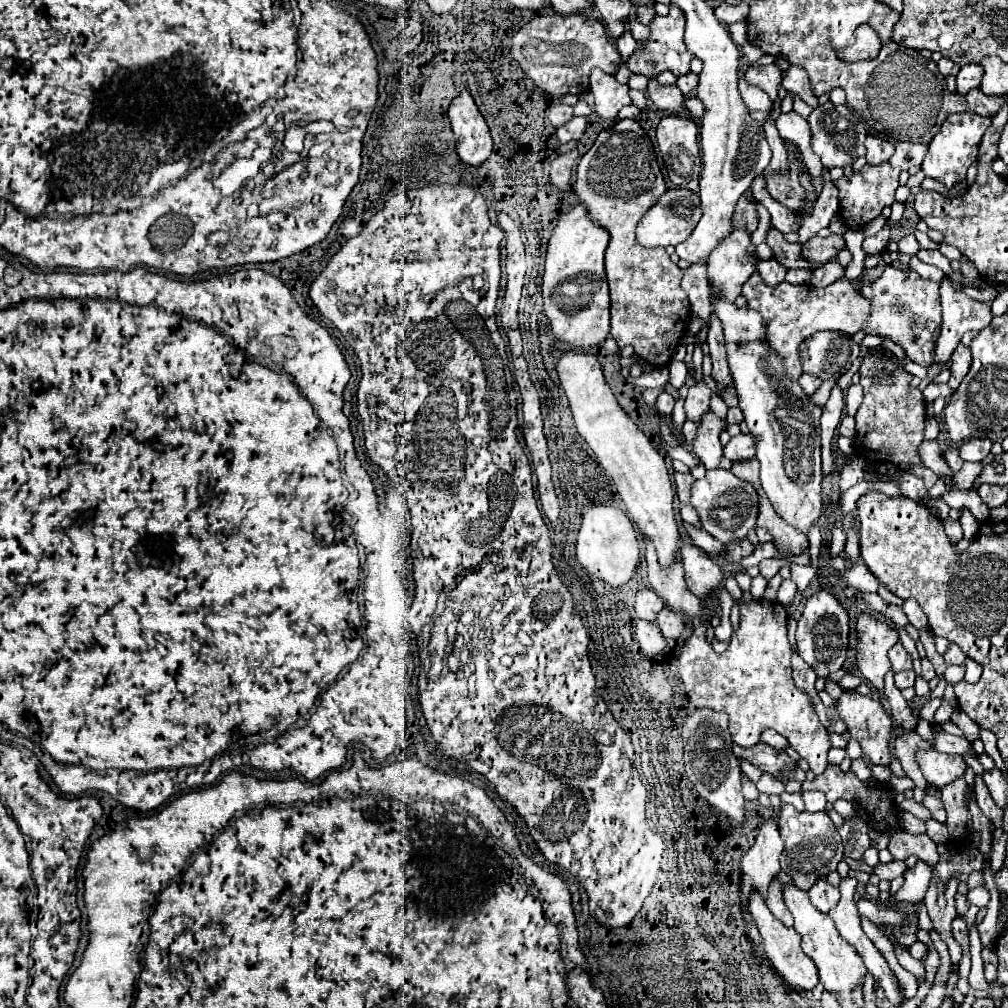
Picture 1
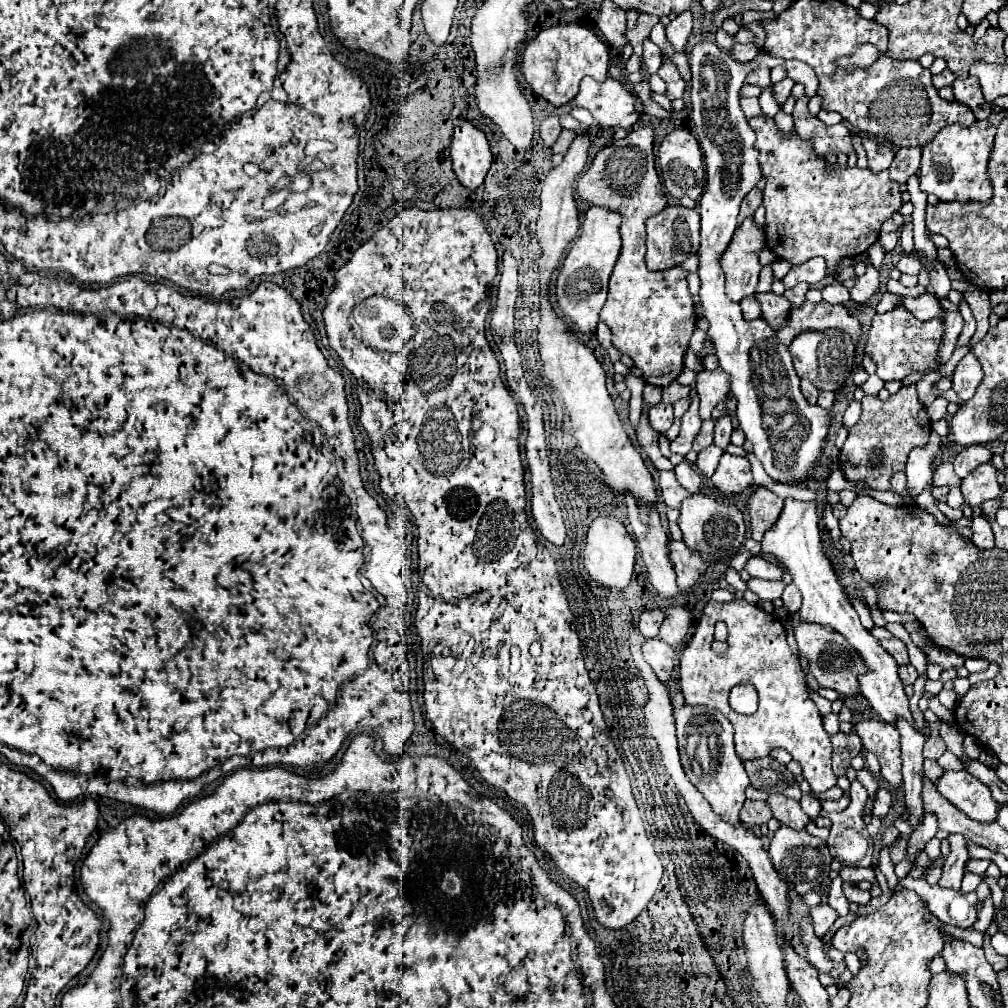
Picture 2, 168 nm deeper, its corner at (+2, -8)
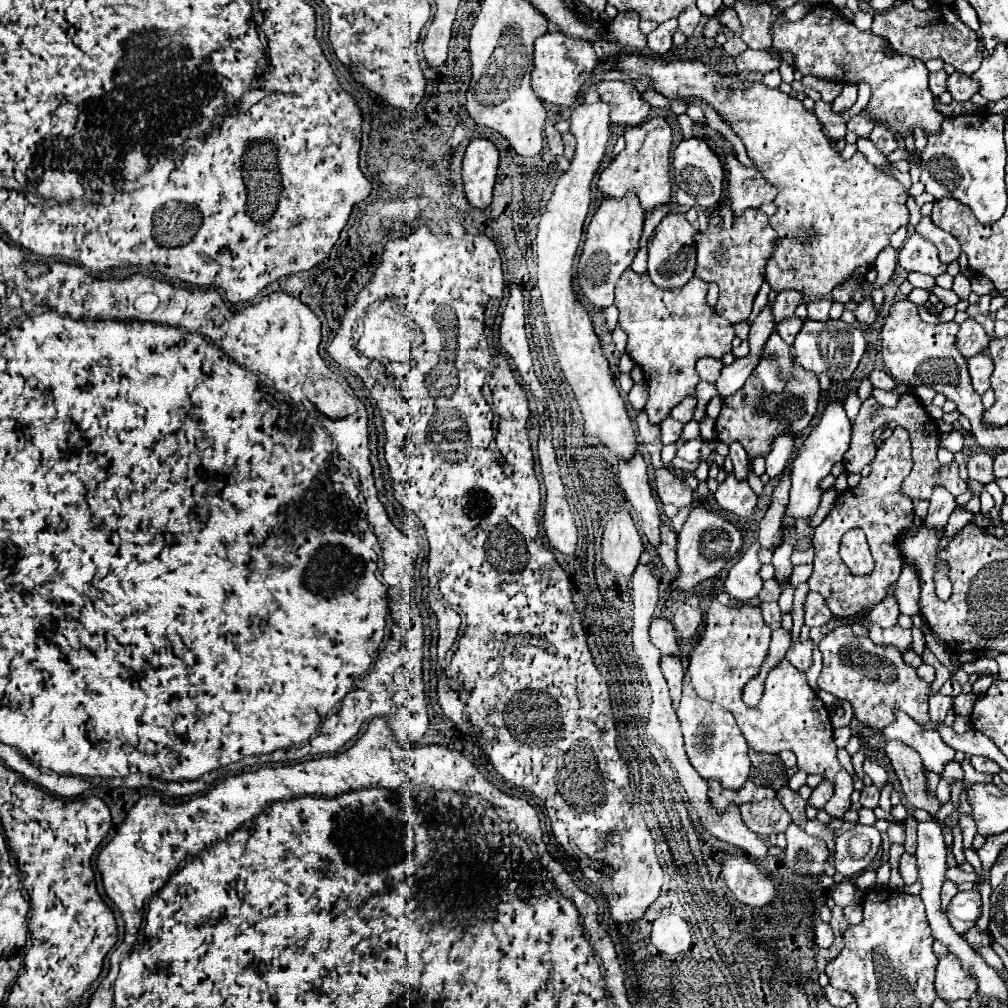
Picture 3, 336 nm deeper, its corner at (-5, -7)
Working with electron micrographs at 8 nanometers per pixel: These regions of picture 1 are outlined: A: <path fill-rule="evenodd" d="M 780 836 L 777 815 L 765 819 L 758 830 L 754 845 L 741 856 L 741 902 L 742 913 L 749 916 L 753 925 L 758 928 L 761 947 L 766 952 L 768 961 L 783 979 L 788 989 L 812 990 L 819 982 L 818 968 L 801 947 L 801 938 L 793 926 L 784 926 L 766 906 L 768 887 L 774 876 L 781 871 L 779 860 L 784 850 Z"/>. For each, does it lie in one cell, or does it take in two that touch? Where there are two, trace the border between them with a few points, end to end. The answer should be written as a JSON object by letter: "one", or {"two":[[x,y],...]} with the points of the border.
{"A":{"two":[[764,898],[753,889],[742,903]]}}

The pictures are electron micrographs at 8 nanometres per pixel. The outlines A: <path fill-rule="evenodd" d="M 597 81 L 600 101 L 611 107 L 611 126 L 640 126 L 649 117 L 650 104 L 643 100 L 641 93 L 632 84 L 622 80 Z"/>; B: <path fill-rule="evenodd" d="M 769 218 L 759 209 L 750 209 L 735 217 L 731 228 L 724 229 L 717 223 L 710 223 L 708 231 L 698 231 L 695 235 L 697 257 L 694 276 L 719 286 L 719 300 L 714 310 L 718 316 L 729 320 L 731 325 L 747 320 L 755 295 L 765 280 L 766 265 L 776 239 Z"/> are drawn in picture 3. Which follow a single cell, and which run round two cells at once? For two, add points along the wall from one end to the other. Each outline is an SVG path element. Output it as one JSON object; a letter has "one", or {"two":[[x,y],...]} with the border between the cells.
{"A":"one","B":"one"}

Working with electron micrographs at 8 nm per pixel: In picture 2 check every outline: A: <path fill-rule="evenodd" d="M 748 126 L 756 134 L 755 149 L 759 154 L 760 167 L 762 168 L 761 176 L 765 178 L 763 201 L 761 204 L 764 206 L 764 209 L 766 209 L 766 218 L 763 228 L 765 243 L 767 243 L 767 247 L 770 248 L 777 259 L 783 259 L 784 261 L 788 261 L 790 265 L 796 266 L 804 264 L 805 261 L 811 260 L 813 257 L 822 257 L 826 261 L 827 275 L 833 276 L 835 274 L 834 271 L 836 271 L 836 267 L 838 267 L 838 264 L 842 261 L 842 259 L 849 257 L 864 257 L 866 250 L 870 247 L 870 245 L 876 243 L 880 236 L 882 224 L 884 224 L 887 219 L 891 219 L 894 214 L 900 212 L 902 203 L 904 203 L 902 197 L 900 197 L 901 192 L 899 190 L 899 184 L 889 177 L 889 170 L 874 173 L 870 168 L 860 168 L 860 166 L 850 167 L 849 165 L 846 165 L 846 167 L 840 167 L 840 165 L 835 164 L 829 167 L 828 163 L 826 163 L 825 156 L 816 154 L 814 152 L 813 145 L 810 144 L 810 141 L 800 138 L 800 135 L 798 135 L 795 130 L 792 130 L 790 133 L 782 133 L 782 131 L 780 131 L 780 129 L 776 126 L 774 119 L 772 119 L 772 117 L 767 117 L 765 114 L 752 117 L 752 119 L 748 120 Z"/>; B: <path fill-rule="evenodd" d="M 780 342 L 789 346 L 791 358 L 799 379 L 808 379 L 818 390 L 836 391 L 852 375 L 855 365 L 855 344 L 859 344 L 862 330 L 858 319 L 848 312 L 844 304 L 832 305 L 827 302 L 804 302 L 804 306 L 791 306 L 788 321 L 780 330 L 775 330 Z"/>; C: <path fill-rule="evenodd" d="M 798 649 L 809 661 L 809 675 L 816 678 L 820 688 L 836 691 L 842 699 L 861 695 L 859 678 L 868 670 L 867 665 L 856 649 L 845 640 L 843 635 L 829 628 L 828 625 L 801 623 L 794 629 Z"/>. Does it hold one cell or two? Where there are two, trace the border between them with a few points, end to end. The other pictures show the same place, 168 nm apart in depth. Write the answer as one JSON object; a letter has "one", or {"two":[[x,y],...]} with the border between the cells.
{"A":"one","B":{"two":[[854,344],[844,331],[830,327],[823,331],[811,329],[800,332],[789,346]]},"C":"one"}

